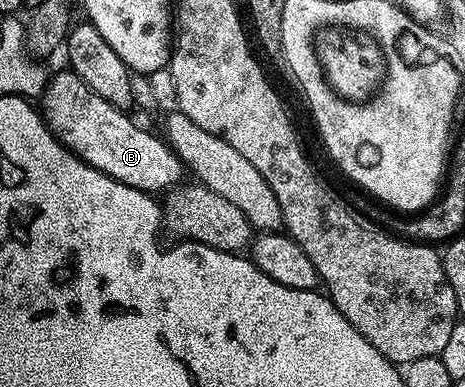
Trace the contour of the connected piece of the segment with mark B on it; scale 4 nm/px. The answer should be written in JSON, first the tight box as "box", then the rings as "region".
{"box":[42,72,186,195],"region":[[[53,72],[42,94],[43,101],[42,116],[48,130],[90,167],[149,195],[161,194],[162,189],[168,191],[181,184],[180,176],[186,173],[186,167],[176,158],[176,152],[168,147],[167,140],[135,125],[121,106],[111,105],[102,99],[102,95],[82,83],[77,73]]]}

